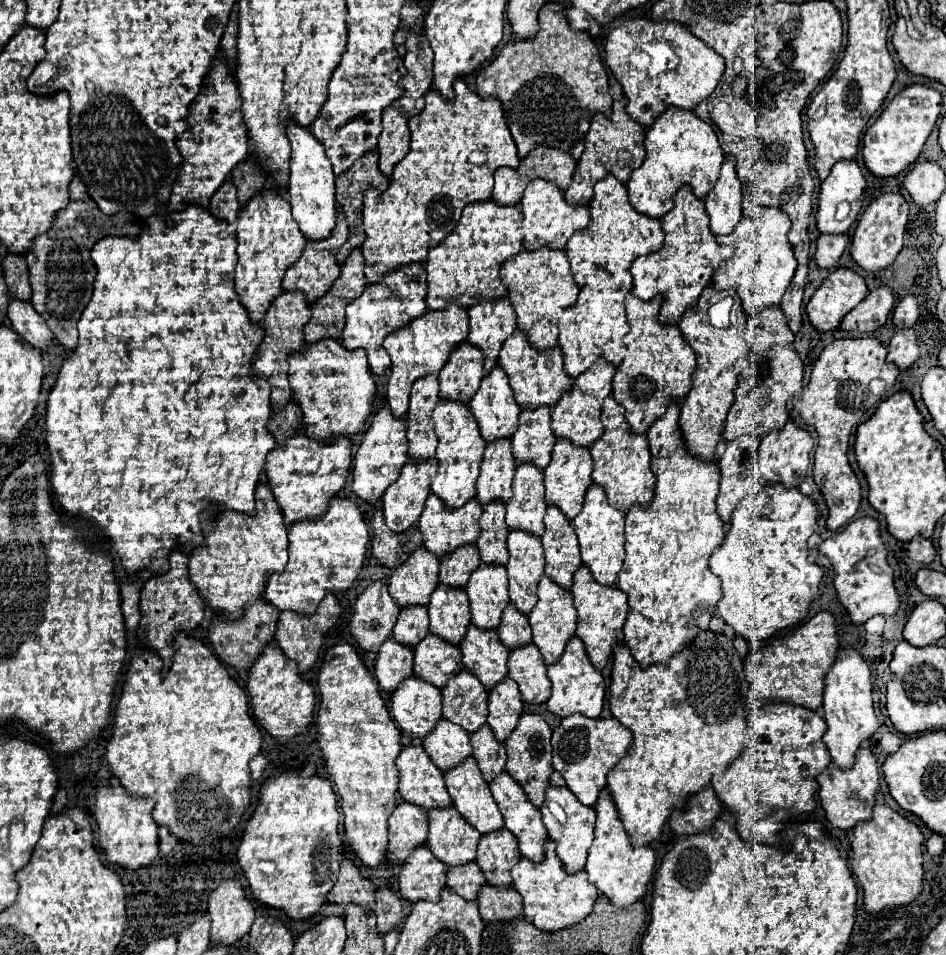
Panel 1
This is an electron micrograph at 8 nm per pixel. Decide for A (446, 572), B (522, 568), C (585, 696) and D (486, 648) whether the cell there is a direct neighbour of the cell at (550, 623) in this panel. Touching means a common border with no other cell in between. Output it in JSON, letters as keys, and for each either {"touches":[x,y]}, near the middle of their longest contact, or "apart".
{"A":"apart","B":{"touches":[536,594]},"C":{"touches":[563,652]},"D":"apart"}

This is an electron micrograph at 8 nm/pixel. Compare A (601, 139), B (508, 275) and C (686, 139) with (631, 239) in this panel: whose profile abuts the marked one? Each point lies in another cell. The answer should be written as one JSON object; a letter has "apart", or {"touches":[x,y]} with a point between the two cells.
{"A":{"touches":[602,178]},"B":{"touches":[571,270]},"C":{"touches":[635,208]}}

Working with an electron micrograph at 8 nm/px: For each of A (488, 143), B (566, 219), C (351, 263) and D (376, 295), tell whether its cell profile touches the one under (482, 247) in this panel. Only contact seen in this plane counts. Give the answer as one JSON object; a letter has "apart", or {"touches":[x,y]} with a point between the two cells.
{"A":{"touches":[455,226]},"B":{"touches":[520,225]},"C":"apart","D":{"touches":[426,285]}}

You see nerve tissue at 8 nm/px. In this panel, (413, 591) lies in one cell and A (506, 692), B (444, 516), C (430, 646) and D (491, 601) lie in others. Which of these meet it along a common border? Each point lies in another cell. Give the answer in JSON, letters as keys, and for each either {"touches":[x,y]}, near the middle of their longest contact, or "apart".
{"A":"apart","B":{"touches":[430,551]},"C":"apart","D":"apart"}

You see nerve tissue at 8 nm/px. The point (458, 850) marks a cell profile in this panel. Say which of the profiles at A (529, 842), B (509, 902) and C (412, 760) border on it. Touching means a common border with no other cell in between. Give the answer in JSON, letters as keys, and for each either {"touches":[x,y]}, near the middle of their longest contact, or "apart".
{"A":"apart","B":"apart","C":{"touches":[439,806]}}

